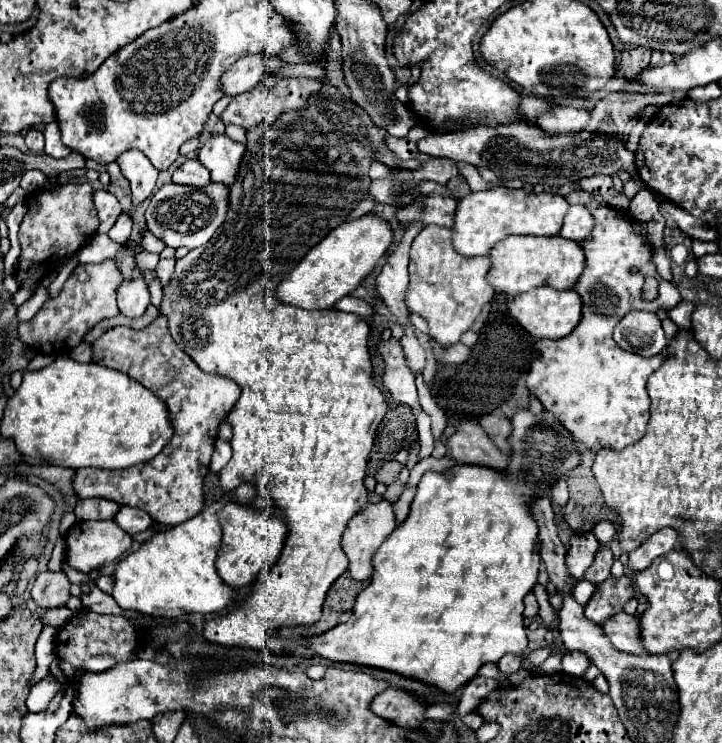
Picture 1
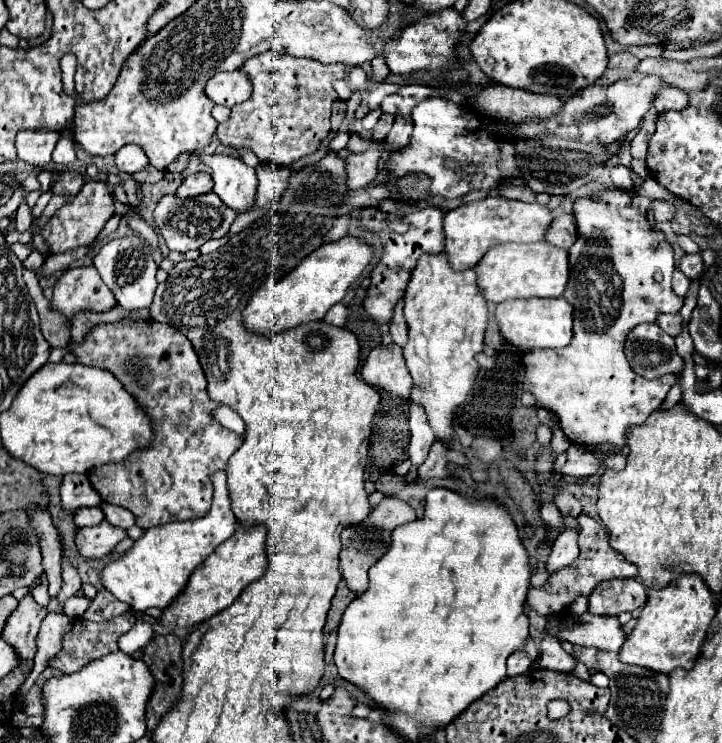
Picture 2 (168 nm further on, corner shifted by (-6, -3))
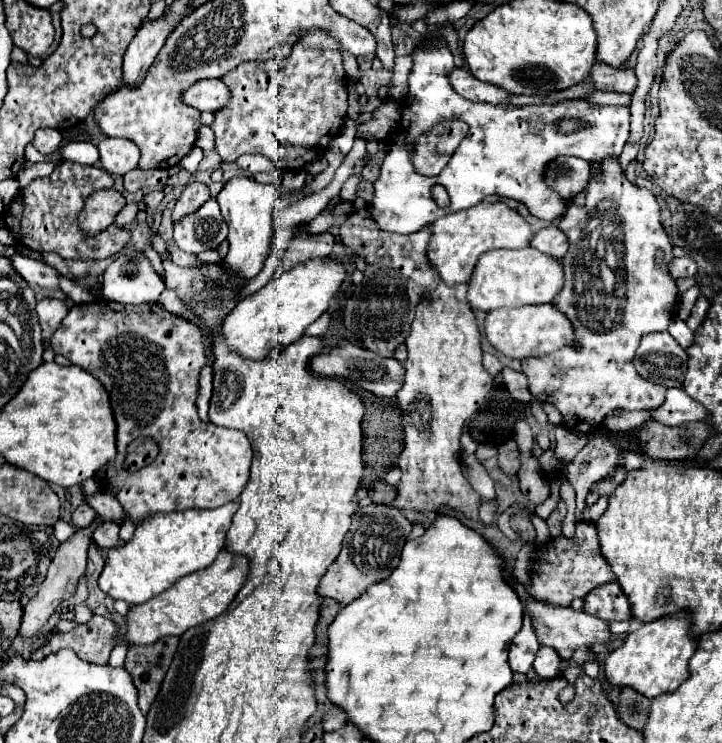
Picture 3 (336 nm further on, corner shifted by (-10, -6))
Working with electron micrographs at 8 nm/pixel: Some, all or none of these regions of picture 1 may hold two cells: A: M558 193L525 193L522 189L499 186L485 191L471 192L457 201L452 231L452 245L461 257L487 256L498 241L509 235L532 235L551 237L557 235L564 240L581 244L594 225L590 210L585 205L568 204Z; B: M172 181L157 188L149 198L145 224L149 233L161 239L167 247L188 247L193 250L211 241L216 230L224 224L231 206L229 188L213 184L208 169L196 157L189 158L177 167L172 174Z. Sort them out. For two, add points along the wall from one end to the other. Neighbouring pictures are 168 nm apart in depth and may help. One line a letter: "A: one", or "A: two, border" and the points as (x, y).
A: two, border (571, 206), (563, 214), (557, 234)
B: two, border (210, 181), (203, 186), (191, 186), (173, 182)

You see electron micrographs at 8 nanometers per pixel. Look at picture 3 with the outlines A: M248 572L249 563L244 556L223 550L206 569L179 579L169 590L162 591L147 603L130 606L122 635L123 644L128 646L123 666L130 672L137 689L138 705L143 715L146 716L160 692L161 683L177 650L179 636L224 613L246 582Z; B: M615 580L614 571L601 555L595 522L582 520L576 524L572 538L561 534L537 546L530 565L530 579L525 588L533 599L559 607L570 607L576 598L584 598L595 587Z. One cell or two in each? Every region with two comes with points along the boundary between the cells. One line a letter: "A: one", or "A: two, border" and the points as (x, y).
A: two, border (178, 636), (163, 636), (149, 644), (133, 645), (128, 648)
B: one

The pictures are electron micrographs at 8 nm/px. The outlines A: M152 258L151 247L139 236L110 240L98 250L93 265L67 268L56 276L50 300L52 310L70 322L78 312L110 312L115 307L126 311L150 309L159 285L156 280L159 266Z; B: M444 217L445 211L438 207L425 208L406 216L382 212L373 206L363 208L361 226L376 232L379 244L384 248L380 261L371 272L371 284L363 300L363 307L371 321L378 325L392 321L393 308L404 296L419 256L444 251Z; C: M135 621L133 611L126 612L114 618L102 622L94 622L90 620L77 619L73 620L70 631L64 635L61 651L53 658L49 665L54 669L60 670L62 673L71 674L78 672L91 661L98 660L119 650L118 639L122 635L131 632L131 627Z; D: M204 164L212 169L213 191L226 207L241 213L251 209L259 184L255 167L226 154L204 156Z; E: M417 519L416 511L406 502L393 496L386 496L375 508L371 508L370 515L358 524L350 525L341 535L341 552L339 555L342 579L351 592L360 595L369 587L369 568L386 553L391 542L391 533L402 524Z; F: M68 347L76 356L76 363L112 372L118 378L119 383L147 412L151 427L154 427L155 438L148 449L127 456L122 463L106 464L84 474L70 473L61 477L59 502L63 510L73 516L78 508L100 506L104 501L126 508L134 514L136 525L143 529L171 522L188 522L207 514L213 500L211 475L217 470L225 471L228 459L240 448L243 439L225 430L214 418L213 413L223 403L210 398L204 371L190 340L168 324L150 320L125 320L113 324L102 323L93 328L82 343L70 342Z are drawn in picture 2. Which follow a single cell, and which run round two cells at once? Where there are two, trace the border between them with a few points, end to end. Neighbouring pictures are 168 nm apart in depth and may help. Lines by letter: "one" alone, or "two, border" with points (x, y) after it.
A: two, border (93, 264), (97, 274), (113, 294), (117, 306)
B: one
C: one
D: one
E: one
F: two, border (87, 473), (86, 475), (91, 486), (102, 501)

